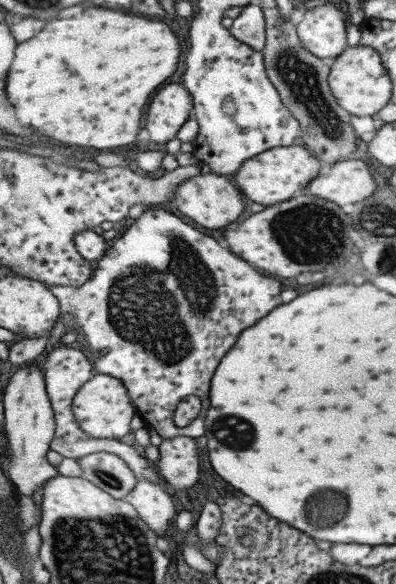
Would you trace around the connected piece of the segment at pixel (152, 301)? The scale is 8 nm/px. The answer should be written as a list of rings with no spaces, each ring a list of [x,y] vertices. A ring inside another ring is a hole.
[[[154,206],[146,207],[146,212],[119,239],[110,242],[104,258],[98,261],[92,280],[79,288],[49,288],[63,308],[61,320],[67,314],[75,314],[74,321],[81,328],[83,339],[94,351],[97,372],[120,378],[126,383],[146,427],[151,427],[162,438],[198,438],[206,434],[206,418],[212,406],[212,378],[222,364],[222,358],[230,352],[246,328],[258,324],[258,320],[284,304],[282,282],[274,276],[262,276],[258,268],[238,258],[234,251],[220,246],[218,240],[192,228],[171,212]],[[192,394],[201,400],[200,413],[188,426],[176,426],[174,412],[178,410],[178,404]]]

